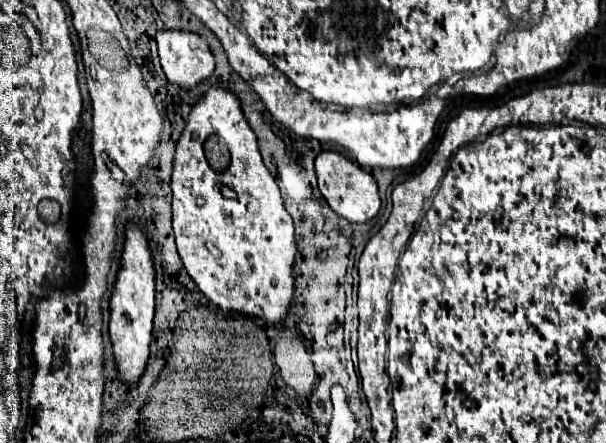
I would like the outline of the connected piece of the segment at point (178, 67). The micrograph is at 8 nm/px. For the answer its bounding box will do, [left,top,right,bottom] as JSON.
[156,30,214,90]

